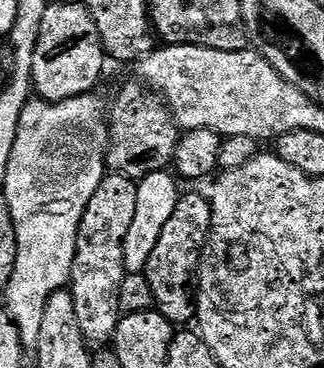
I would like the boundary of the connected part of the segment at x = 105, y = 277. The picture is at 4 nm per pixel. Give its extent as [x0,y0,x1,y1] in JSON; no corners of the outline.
[71,172,139,347]

